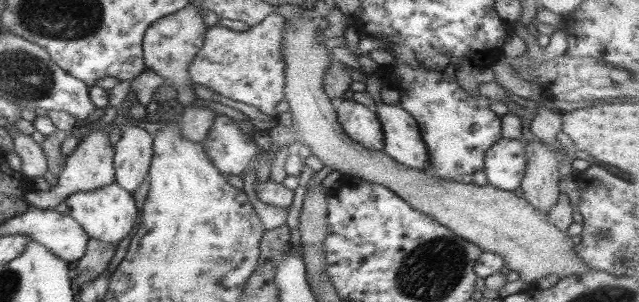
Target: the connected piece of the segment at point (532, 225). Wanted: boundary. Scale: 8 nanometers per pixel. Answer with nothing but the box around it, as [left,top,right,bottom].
[268,17,590,286]

